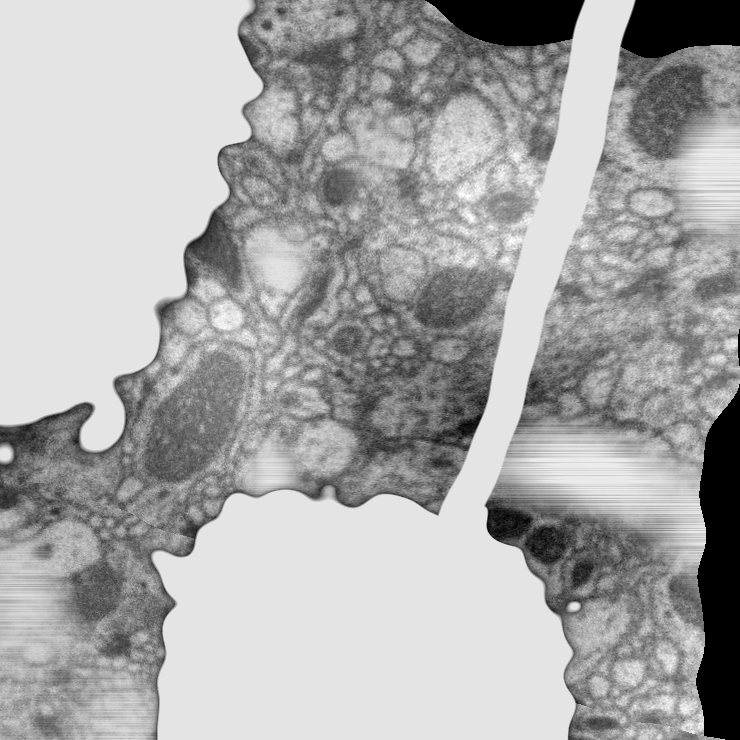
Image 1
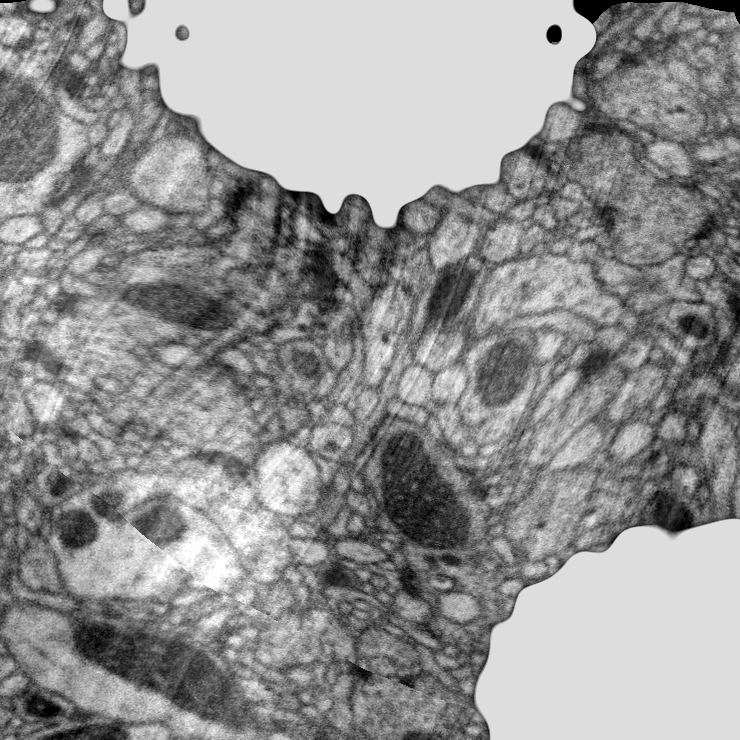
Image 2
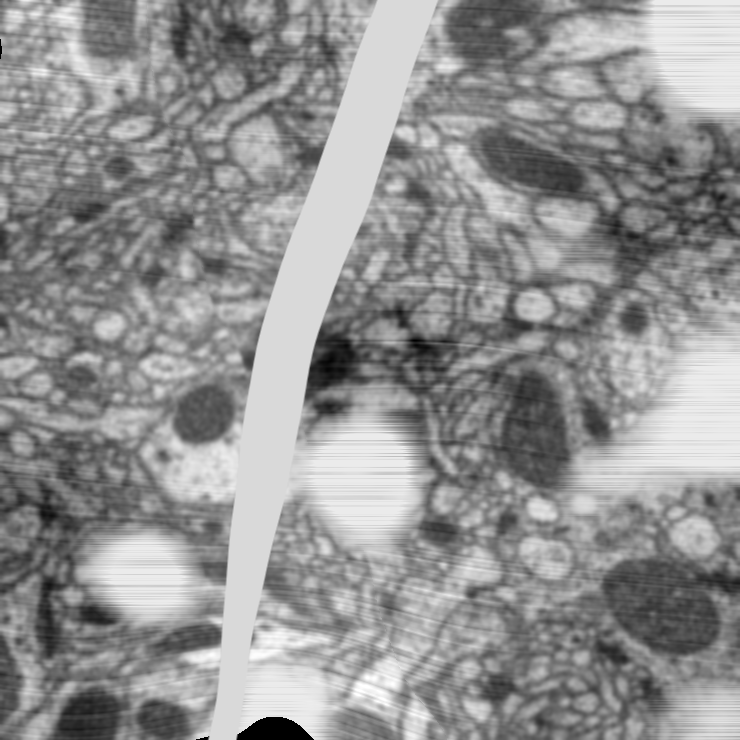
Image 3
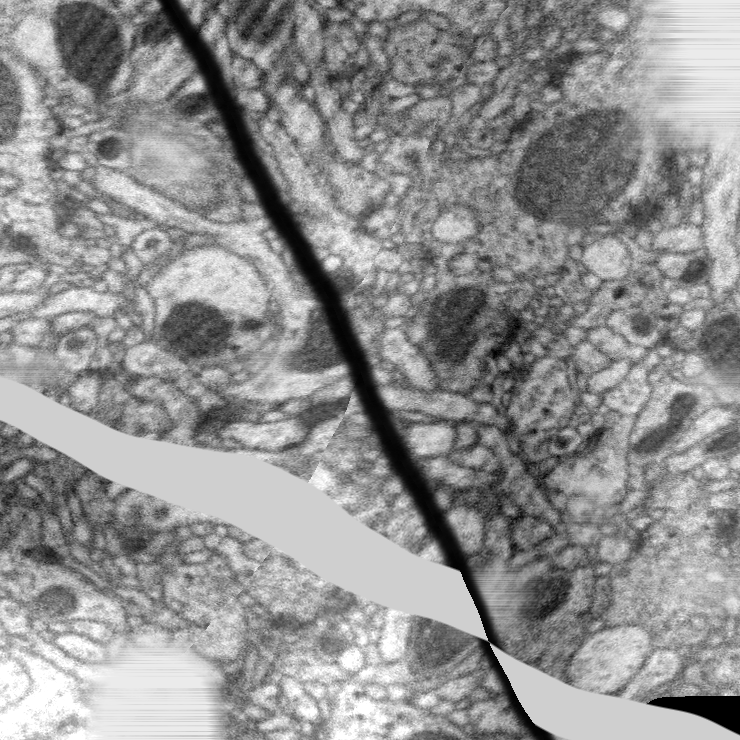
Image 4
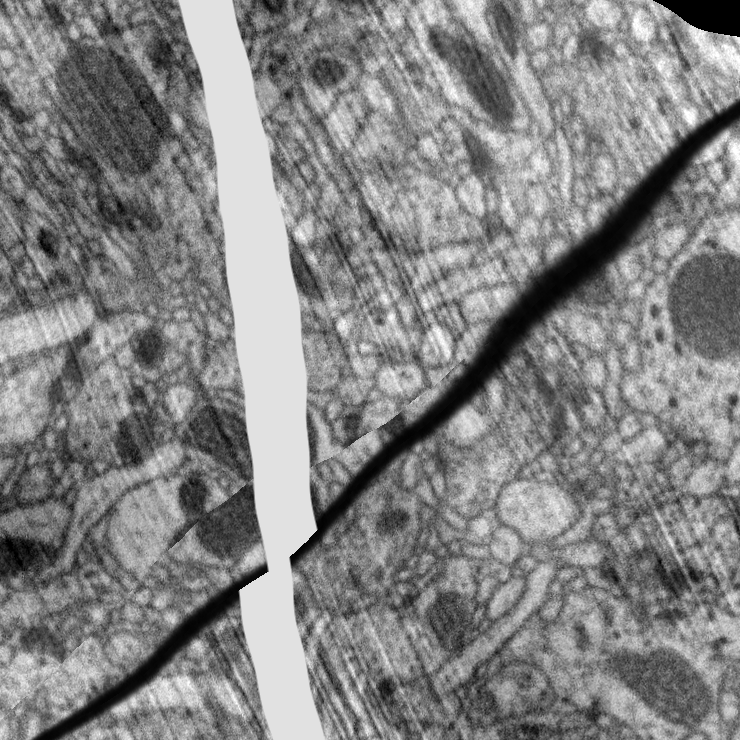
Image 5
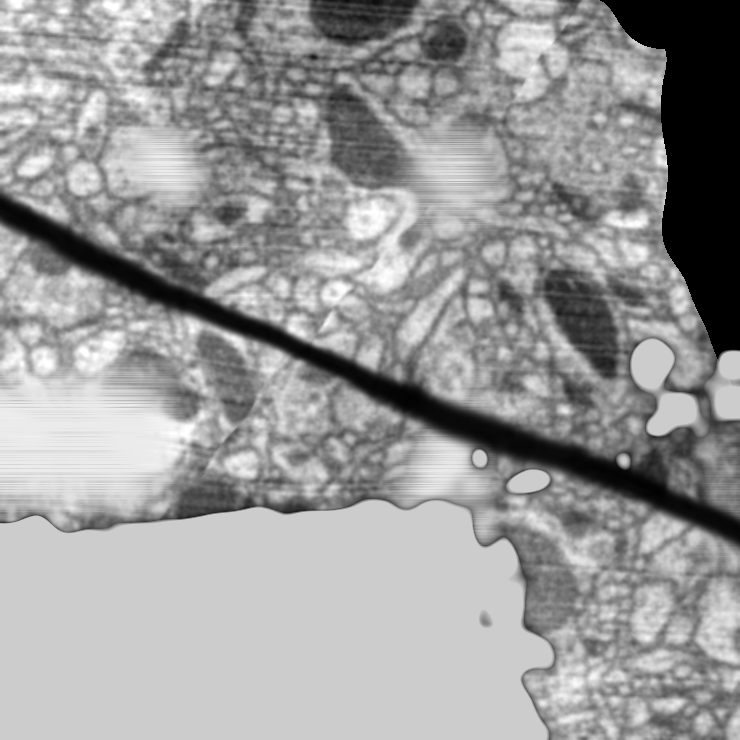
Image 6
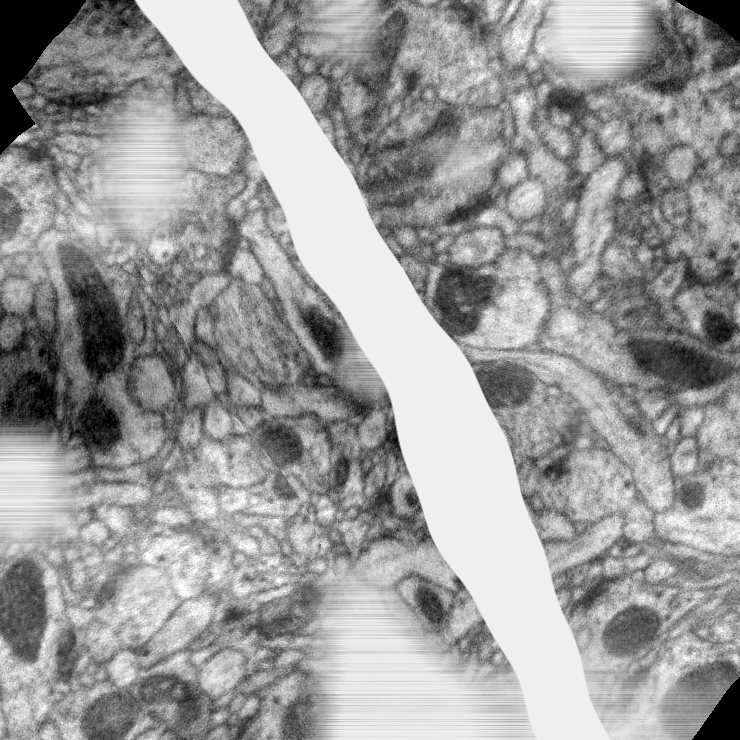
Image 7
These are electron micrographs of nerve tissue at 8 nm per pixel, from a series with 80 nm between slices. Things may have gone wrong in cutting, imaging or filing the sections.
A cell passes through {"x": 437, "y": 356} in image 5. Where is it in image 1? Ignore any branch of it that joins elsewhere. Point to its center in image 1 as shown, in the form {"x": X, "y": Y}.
{"x": 226, "y": 316}

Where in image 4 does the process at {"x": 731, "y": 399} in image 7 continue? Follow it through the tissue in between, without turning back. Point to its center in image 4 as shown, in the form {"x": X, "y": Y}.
{"x": 164, "y": 57}

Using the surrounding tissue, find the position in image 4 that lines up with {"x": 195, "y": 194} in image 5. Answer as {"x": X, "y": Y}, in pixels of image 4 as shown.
{"x": 520, "y": 259}

